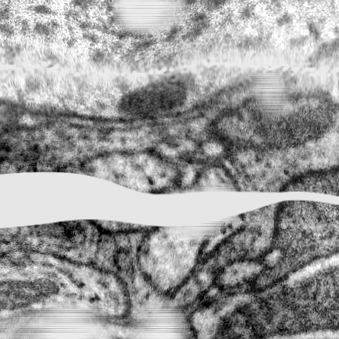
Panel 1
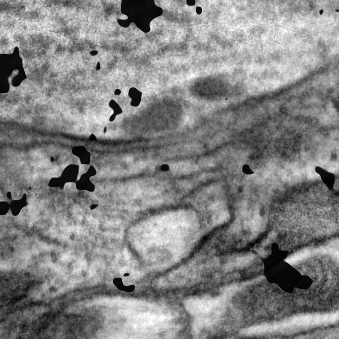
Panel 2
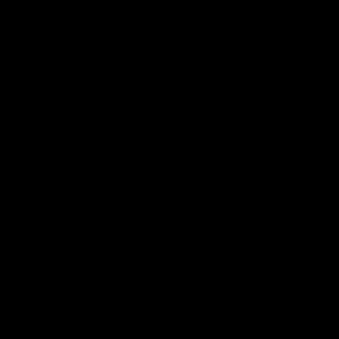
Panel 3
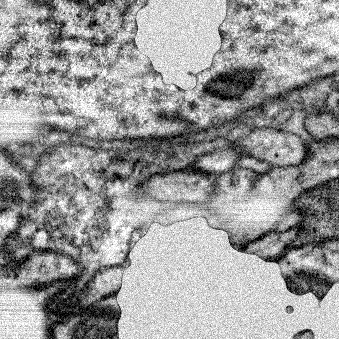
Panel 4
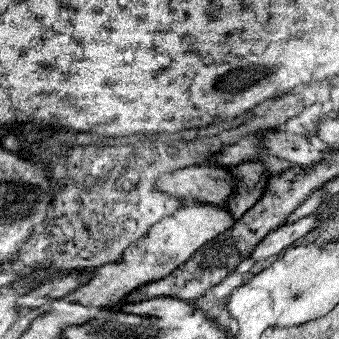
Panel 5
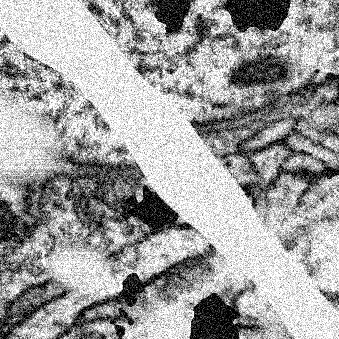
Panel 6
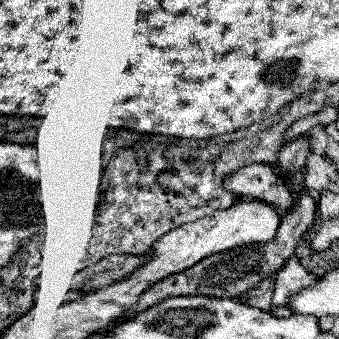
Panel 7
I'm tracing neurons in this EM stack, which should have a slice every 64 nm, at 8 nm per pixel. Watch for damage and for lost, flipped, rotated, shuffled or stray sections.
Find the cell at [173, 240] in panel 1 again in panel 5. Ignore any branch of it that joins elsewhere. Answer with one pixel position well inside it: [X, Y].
[168, 245]

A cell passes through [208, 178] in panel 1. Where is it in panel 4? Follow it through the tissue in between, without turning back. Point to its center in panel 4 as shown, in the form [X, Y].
[231, 190]

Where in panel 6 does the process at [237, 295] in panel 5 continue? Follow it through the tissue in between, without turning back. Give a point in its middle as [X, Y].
[336, 260]

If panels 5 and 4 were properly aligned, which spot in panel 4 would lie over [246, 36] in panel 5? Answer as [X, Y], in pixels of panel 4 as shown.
[249, 34]

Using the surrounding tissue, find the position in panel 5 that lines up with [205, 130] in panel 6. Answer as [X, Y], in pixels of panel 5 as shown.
[196, 135]

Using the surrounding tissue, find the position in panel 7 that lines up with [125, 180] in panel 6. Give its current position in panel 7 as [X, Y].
[197, 153]

